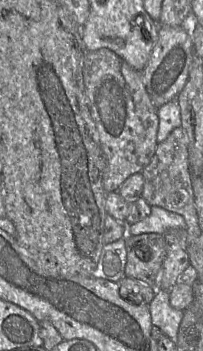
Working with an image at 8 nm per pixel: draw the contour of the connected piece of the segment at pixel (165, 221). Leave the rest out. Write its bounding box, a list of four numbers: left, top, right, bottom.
[127,206,186,235]

